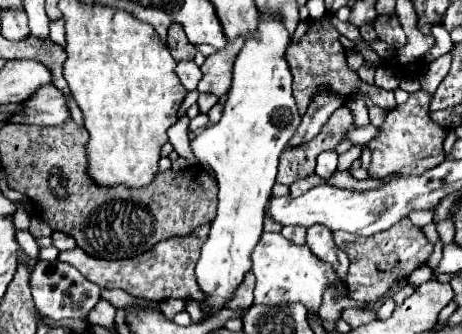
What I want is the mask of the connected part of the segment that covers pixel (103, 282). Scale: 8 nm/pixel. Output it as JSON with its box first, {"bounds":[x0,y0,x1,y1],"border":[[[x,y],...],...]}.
{"bounds":[59,224,209,302],"border":[[[209,224],[197,228],[197,232],[191,232],[191,236],[161,240],[161,244],[155,244],[149,252],[127,260],[115,260],[115,262],[97,260],[87,256],[81,248],[59,252],[59,260],[75,266],[89,282],[97,284],[99,288],[121,288],[127,294],[135,298],[143,298],[147,302],[161,302],[167,298],[187,298],[187,296],[201,302],[201,292],[197,288],[193,270],[199,260],[201,246],[207,240],[207,234],[209,234]]]}

